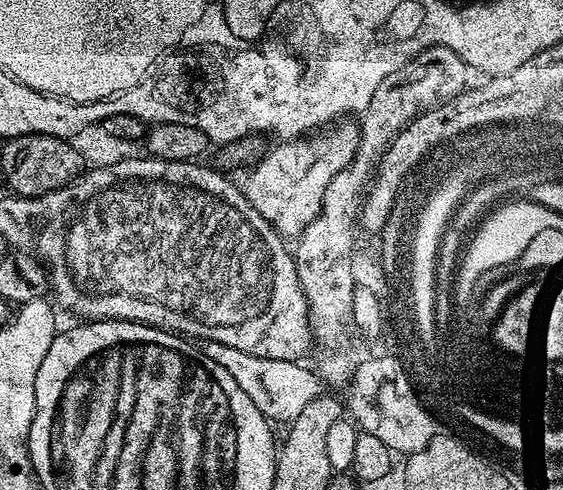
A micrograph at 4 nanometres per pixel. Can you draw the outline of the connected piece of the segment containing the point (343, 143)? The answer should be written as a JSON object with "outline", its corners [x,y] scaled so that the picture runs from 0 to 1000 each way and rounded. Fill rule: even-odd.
{"outline":[[[622,245],[595,251],[590,259],[549,278],[535,278],[499,288],[483,308],[471,312],[446,341],[440,365],[430,371],[435,402],[480,453],[485,465],[506,488],[524,490],[535,473],[568,437],[570,416],[586,367],[623,333],[634,310],[639,286],[638,255]]]}

